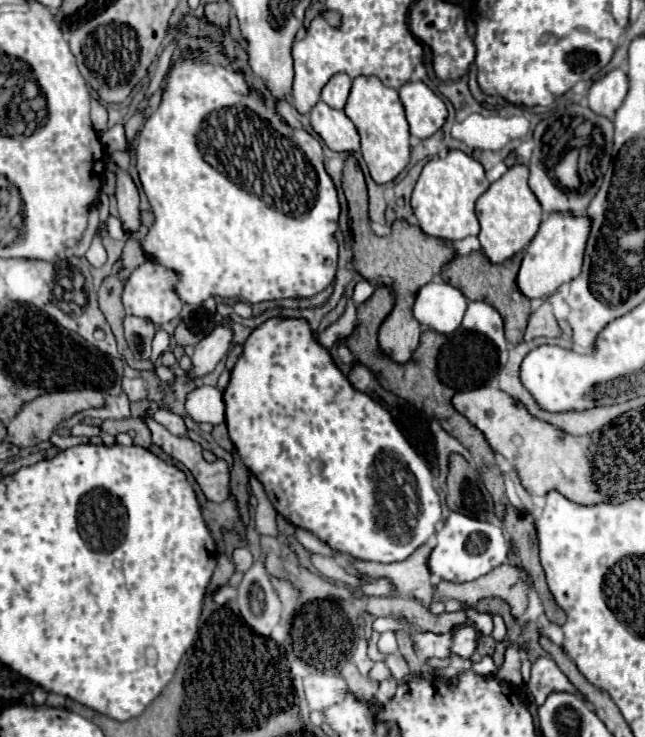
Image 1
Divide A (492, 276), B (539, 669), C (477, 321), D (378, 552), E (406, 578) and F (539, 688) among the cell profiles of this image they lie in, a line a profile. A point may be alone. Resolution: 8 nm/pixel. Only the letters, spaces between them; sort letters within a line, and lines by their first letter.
A
B F
C
D
E

